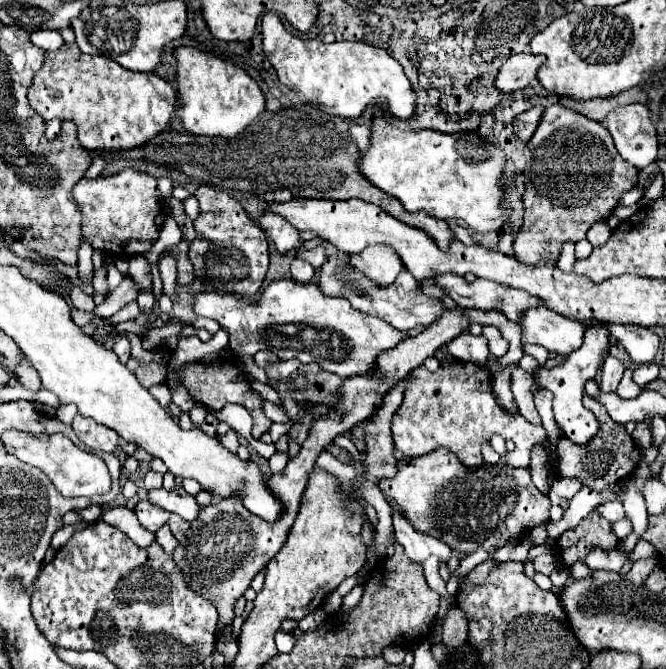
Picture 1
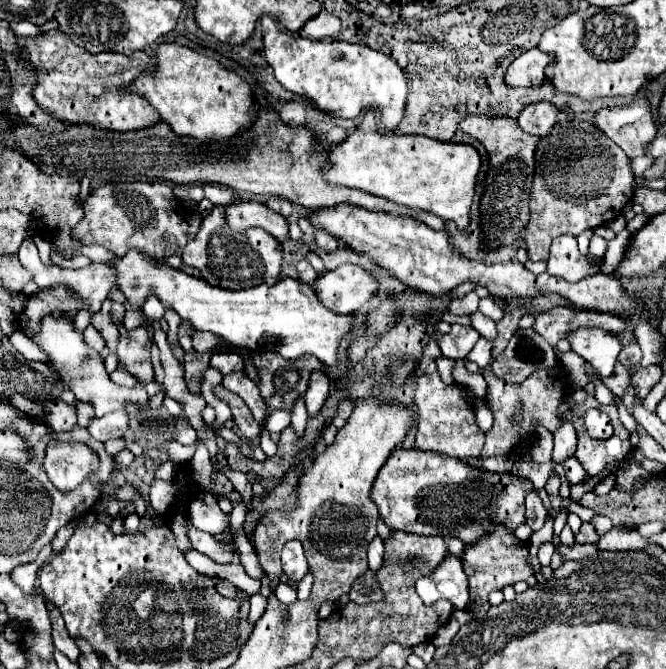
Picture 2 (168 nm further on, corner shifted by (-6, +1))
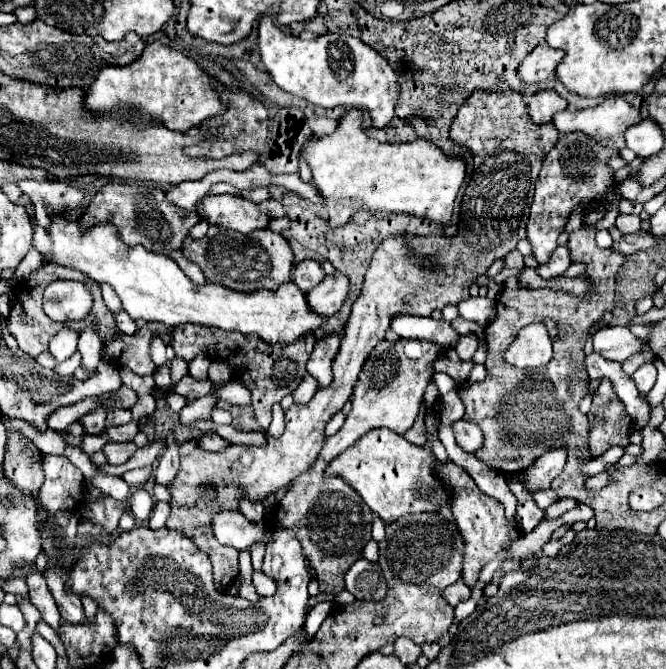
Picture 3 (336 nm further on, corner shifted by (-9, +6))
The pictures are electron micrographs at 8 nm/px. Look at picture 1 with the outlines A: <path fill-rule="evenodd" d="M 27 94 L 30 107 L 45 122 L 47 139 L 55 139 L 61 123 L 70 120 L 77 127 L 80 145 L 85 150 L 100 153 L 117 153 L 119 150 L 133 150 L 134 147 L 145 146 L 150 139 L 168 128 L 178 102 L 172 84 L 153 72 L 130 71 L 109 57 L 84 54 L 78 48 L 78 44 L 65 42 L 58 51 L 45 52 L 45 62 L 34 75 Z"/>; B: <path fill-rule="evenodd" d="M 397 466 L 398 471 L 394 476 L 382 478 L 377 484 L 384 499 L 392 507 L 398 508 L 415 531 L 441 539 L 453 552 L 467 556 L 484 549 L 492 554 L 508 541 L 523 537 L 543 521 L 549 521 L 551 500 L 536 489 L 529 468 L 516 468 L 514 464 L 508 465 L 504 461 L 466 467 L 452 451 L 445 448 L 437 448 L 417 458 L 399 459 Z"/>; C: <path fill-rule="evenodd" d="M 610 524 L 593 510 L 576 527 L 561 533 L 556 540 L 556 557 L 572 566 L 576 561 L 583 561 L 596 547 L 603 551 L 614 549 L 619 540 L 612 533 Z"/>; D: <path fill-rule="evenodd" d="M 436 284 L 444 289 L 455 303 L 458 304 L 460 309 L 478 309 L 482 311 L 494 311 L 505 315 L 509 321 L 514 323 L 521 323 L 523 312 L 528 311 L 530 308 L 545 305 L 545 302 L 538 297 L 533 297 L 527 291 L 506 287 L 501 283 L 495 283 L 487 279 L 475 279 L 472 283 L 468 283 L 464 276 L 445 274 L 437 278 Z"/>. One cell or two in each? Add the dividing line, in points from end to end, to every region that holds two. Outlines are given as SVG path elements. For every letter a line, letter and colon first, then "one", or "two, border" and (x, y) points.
A: one
B: one
C: one
D: one

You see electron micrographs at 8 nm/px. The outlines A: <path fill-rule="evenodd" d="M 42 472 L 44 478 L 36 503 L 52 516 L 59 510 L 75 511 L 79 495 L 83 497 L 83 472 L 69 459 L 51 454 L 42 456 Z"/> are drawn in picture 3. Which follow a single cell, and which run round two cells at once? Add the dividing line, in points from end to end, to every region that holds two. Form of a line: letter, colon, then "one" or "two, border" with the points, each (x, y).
A: one

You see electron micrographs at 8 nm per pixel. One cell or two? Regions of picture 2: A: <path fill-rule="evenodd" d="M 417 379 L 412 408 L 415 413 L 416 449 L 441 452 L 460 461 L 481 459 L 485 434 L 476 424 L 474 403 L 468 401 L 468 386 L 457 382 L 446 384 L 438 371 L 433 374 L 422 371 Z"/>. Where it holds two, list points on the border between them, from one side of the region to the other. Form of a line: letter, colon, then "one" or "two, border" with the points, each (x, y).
A: one

